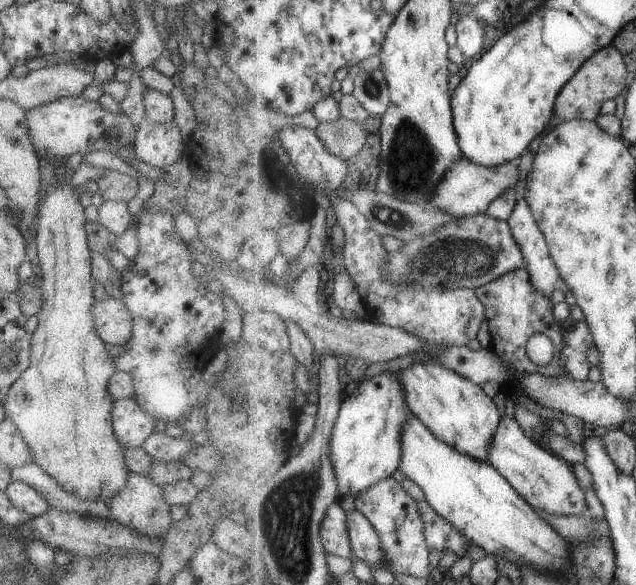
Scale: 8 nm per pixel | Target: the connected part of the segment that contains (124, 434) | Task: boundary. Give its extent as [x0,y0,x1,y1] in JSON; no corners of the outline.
[109,397,155,449]

